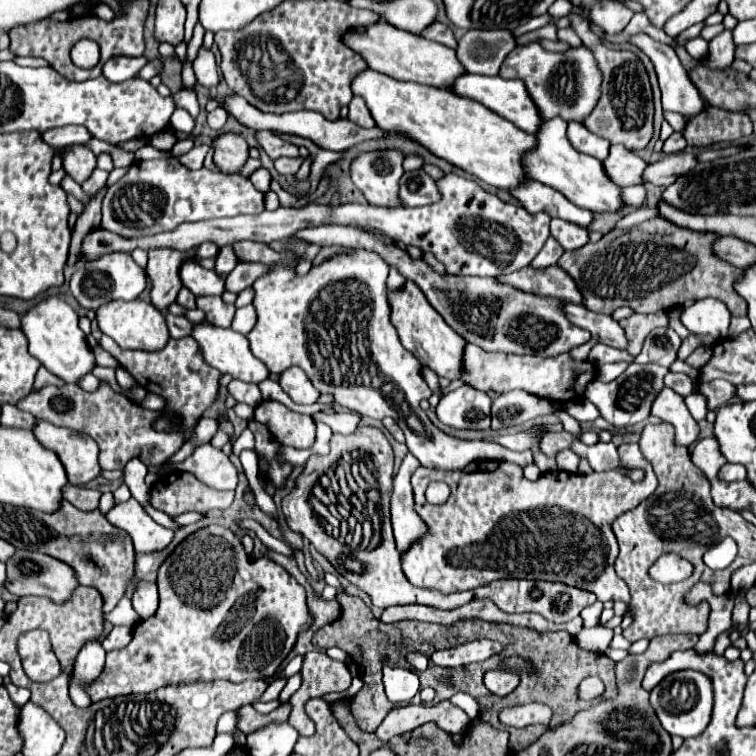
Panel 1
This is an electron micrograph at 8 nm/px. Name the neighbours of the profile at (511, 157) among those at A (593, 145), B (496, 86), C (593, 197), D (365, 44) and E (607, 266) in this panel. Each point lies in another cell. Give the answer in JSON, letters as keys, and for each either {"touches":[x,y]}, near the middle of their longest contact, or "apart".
{"A":"apart","B":{"touches":[494,112]},"C":{"touches":[526,154]},"D":{"touches":[407,80]},"E":"apart"}

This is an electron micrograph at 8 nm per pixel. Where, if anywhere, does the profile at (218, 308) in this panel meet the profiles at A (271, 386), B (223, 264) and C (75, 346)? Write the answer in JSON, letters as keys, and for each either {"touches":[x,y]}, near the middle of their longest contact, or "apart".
{"A":"apart","B":"apart","C":"apart"}

